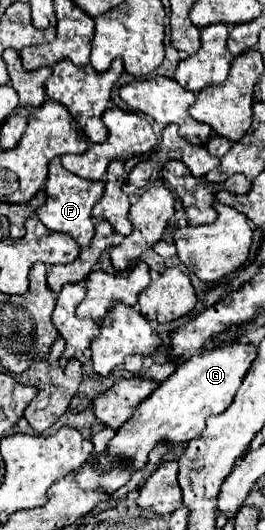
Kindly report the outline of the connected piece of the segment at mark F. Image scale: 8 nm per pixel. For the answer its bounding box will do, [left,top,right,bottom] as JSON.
[36,158,104,246]

